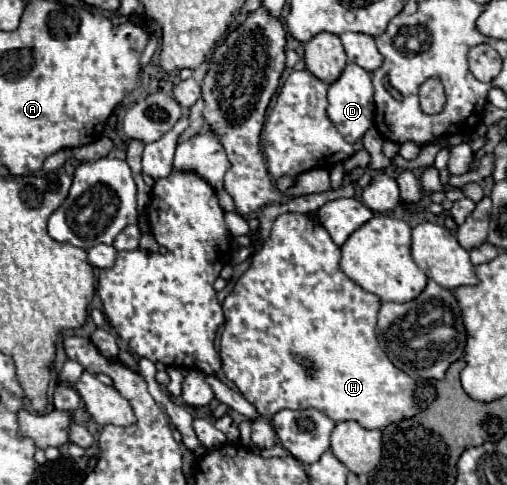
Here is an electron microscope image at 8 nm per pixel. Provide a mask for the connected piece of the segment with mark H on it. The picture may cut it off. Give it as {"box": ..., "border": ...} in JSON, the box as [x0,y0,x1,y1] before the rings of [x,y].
{"box":[220,212,420,428],"border":[[[286,212],[282,216],[278,216],[274,220],[272,232],[268,236],[268,240],[262,244],[262,248],[252,256],[252,264],[250,268],[238,278],[238,282],[234,284],[234,290],[226,296],[226,300],[222,302],[224,308],[224,316],[226,316],[226,328],[220,336],[220,358],[222,358],[222,368],[226,372],[226,378],[232,380],[238,390],[242,392],[242,396],[252,402],[258,412],[266,418],[272,418],[276,412],[280,410],[304,410],[304,408],[316,408],[322,410],[326,416],[330,416],[334,422],[344,422],[344,420],[356,420],[360,426],[364,428],[386,428],[392,422],[400,422],[404,418],[412,418],[420,412],[420,406],[414,402],[414,388],[416,382],[404,374],[402,370],[398,370],[386,356],[386,352],[378,346],[376,340],[376,316],[380,310],[380,298],[374,294],[364,292],[362,288],[358,288],[342,270],[340,270],[340,246],[336,246],[332,242],[332,238],[328,236],[326,228],[308,214],[298,214],[298,212]]]}

